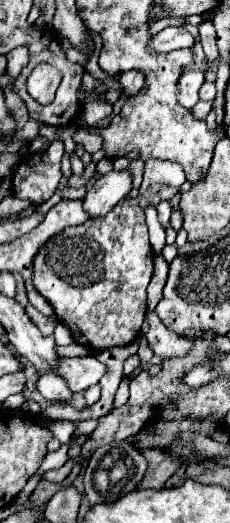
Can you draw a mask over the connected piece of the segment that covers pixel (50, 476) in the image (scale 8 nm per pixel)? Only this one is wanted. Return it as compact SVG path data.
M68 460L62 468L58 468L58 470L48 470L48 472L44 472L42 474L42 478L40 480L48 480L48 482L52 482L52 484L60 484L60 482L64 482L64 478L70 474L70 470L72 470L72 466L74 466L74 460Z

